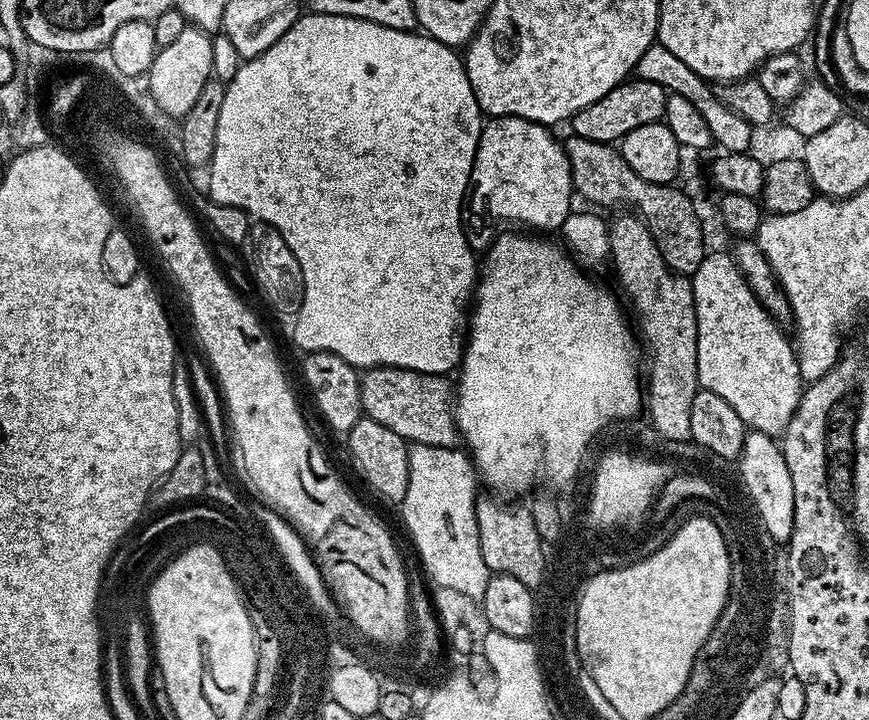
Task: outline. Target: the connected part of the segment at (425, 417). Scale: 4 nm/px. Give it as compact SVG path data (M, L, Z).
M369 368L360 377L364 416L374 422L382 422L382 426L394 430L394 434L408 441L409 445L425 443L427 446L456 448L458 429L454 415L454 384L448 379L444 374L435 376L429 372L405 368Z

